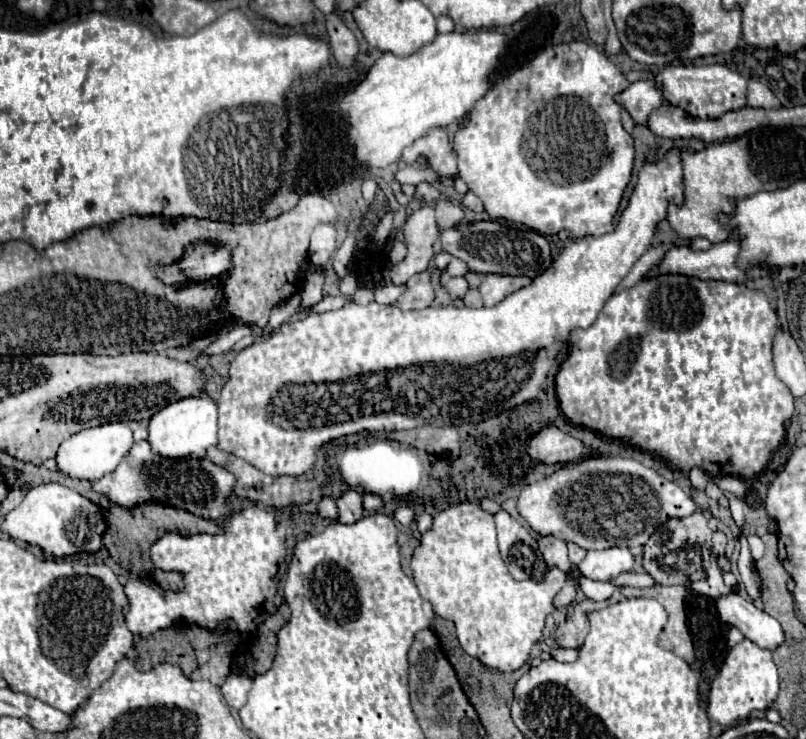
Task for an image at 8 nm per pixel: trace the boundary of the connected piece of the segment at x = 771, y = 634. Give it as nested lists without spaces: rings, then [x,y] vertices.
[[[736,591],[718,597],[716,611],[724,623],[738,627],[746,639],[754,641],[760,647],[772,651],[784,641],[780,623],[762,609],[758,609],[752,601],[742,599]]]

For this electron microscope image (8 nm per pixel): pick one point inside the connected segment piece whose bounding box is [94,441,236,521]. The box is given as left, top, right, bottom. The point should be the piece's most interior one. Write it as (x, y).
(197, 485)

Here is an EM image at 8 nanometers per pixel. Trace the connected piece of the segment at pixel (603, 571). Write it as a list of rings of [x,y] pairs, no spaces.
[[[610,547],[604,551],[588,551],[584,561],[580,563],[580,573],[588,575],[594,581],[610,581],[622,571],[630,571],[634,565],[634,557],[628,549]]]

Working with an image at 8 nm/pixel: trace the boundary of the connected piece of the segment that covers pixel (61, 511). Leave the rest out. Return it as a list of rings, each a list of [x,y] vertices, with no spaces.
[[[48,483],[30,489],[24,501],[16,509],[12,509],[2,523],[2,531],[6,531],[14,539],[26,541],[28,545],[40,547],[46,557],[64,557],[82,551],[94,553],[102,547],[104,529],[106,523],[102,519],[100,509],[80,493],[60,483]]]

